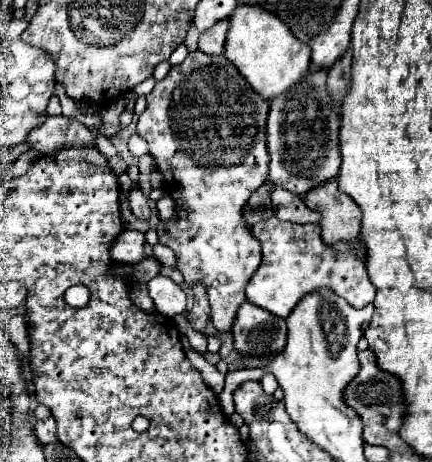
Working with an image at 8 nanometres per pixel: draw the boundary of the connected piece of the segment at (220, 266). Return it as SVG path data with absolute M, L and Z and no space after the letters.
M191 53L181 65L171 67L171 71L167 73L167 77L163 81L157 81L155 89L147 95L147 109L145 109L145 113L137 121L137 133L149 143L149 153L155 157L157 169L165 177L165 183L167 183L165 189L167 189L167 193L175 201L175 219L171 223L161 223L159 225L159 231L167 231L167 233L159 233L159 243L175 251L177 269L183 273L185 283L193 285L193 283L201 281L201 283L207 285L207 295L209 295L209 303L211 303L209 319L211 319L213 327L219 333L229 333L233 329L233 323L235 323L235 317L237 317L237 309L245 301L245 283L249 283L249 279L253 277L253 271L257 271L257 267L261 265L261 247L259 247L257 239L251 235L249 225L243 221L241 211L243 211L243 205L247 203L249 195L257 187L261 187L263 183L269 181L269 151L267 151L267 139L265 139L267 113L269 113L269 101L263 101L263 97L251 89L251 85L243 79L243 75L235 69L235 65L225 55Z

